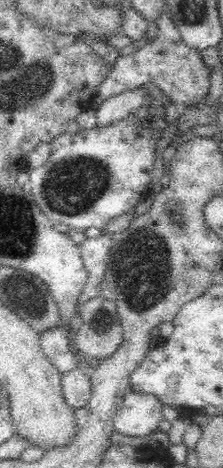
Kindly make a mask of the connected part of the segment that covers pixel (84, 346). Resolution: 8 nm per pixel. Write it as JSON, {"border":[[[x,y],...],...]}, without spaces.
{"border":[[[100,296],[90,299],[83,305],[77,304],[83,325],[75,334],[78,350],[88,358],[105,359],[122,344],[123,329],[113,298]]]}

